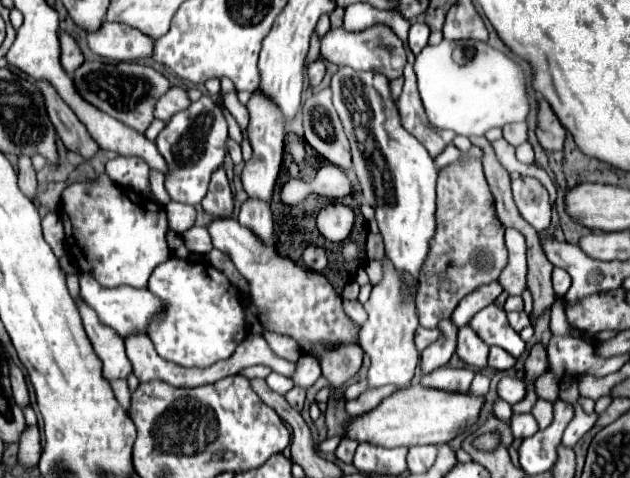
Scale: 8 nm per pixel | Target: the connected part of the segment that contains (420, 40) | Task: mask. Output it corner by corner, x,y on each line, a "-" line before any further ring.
421,21
411,23
407,43
409,43
409,49
411,49
415,55
427,45
427,39
429,39
429,27
427,27
425,23
421,23

